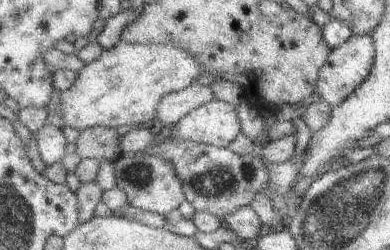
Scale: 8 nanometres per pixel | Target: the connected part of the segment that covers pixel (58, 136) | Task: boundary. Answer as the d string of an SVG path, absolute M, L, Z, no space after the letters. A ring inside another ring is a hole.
M48 124L36 133L35 140L38 153L46 167L61 163L66 157L69 143L62 128Z

